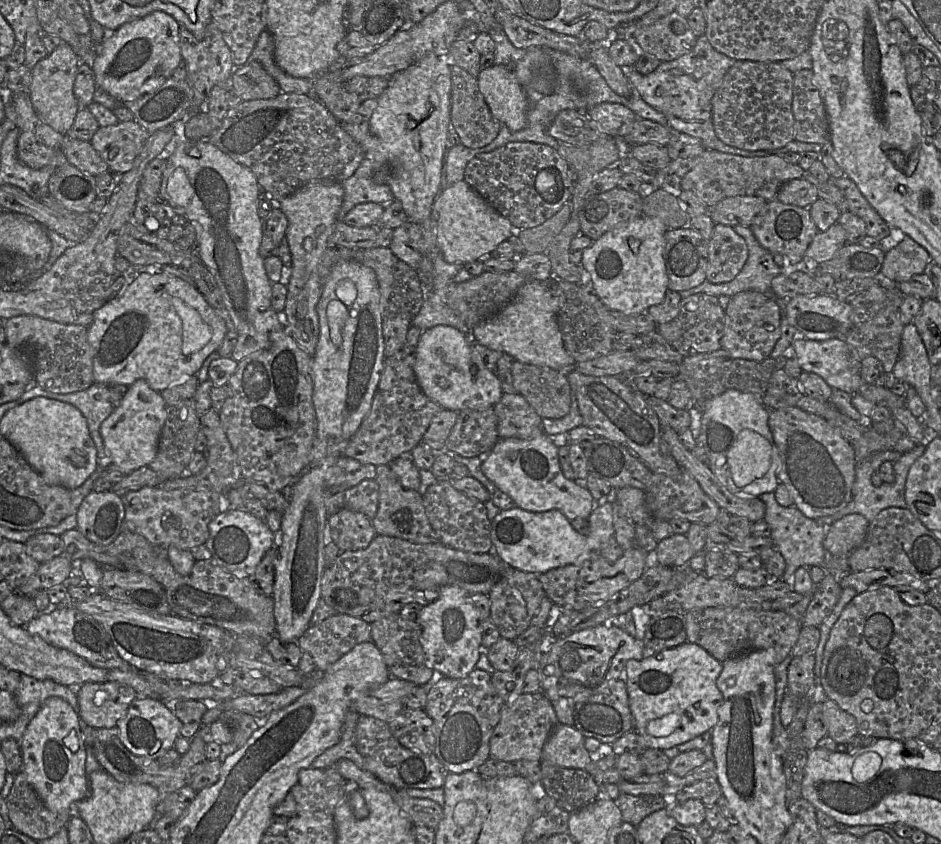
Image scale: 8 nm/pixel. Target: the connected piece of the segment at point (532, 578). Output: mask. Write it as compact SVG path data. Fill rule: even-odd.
M506 566L503 576L488 593L490 619L497 626L500 636L514 640L524 633L544 597L545 592L537 575Z

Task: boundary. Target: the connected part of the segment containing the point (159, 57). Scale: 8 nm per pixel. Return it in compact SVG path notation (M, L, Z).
M154 11L143 18L127 22L118 29L108 32L103 43L98 46L98 55L92 66L97 87L100 87L120 104L133 101L147 93L151 93L169 78L182 62L180 48L179 23L163 11Z

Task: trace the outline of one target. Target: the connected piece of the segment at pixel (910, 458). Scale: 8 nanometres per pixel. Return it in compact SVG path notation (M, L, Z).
M918 444L912 451L904 453L900 458L893 462L893 469L895 473L895 481L893 483L883 482L880 486L874 486L872 484L873 468L871 463L871 457L860 459L855 467L855 479L852 488L852 498L844 509L831 516L825 516L818 519L825 527L829 527L837 520L850 515L861 514L868 522L871 522L882 510L886 508L907 508L905 501L905 483L910 467L913 463L923 454L925 445Z

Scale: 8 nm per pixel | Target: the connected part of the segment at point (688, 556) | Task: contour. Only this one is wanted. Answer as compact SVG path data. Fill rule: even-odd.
M672 534L658 542L657 562L664 567L685 567L696 555L686 535Z

